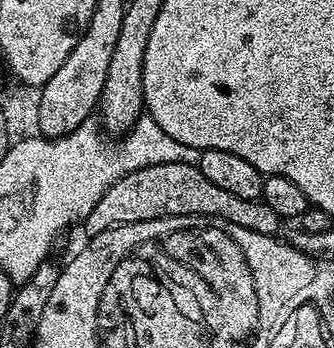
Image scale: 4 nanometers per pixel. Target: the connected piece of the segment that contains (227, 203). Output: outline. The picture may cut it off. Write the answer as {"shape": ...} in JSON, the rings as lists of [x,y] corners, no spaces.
{"shape":[[[170,163],[169,165],[153,165],[145,169],[137,169],[125,177],[115,180],[101,201],[97,201],[94,209],[87,214],[86,219],[82,220],[81,227],[87,230],[88,236],[100,235],[114,227],[121,225],[133,225],[141,221],[153,221],[154,219],[164,219],[170,215],[204,215],[205,217],[217,217],[221,221],[229,221],[233,225],[241,225],[241,229],[253,229],[253,233],[262,235],[278,236],[281,220],[269,205],[265,205],[262,199],[246,199],[245,197],[236,197],[233,193],[228,193],[226,189],[220,189],[213,185],[205,173],[201,173],[198,165],[193,163]]]}

